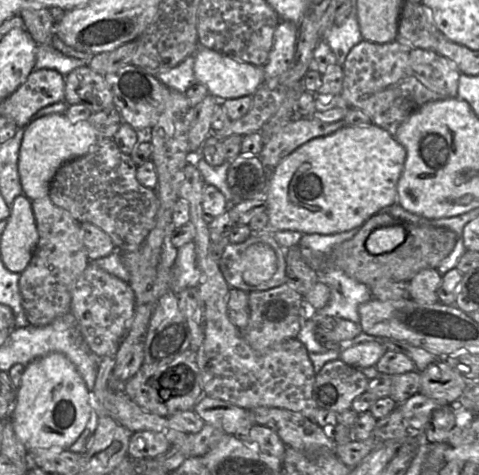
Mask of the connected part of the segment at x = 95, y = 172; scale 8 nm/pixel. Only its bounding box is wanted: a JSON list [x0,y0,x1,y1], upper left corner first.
[48,138,159,252]

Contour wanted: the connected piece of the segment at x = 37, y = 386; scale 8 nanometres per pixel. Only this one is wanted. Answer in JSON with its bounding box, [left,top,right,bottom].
[10,352,92,451]

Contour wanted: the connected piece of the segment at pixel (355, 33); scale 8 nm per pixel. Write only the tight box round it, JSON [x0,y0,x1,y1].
[321,5,364,65]

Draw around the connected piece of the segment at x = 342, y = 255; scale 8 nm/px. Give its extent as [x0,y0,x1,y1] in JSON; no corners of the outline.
[300,213,457,286]

